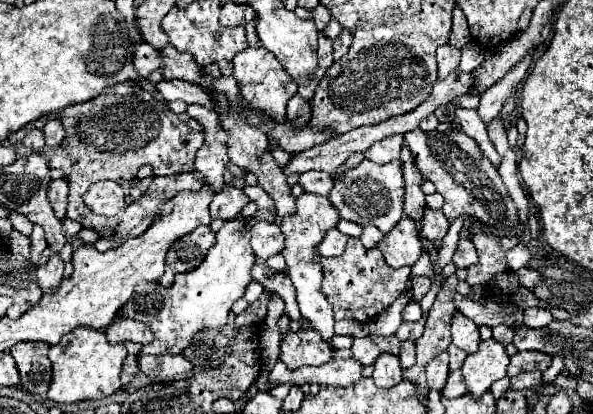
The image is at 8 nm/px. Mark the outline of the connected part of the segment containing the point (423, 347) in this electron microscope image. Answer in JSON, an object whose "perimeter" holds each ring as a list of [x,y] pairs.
{"perimeter":[[[452,275],[448,277],[442,287],[440,293],[436,295],[436,301],[430,309],[428,321],[426,321],[426,331],[424,335],[416,341],[418,347],[418,355],[416,355],[416,363],[404,371],[404,379],[412,381],[418,387],[426,387],[424,385],[424,365],[434,359],[438,353],[446,351],[450,345],[450,321],[454,317],[454,313],[458,311],[456,303],[454,303],[454,295],[456,295],[456,287],[458,287],[458,277]]]}

